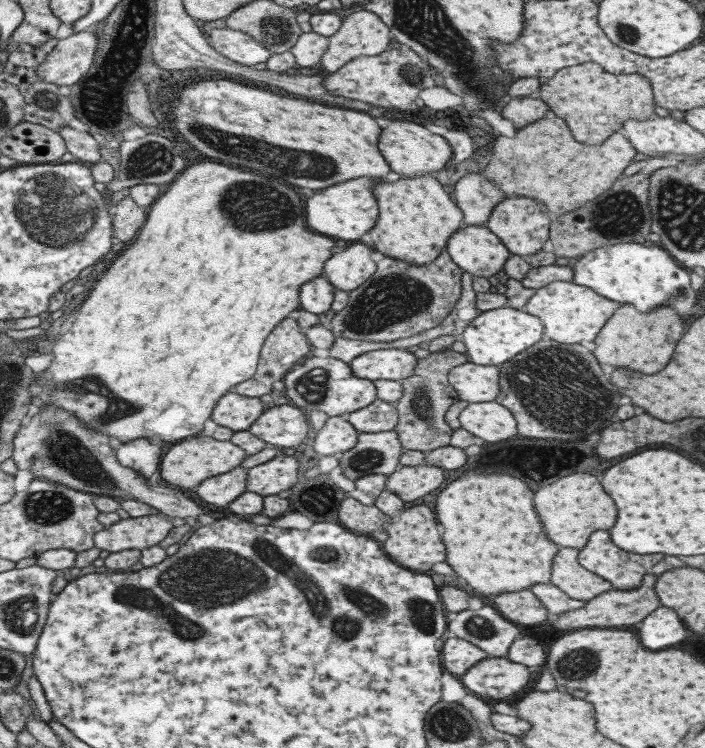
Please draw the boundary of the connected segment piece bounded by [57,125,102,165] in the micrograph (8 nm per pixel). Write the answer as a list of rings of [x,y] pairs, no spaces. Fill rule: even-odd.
[[[68,125],[59,128],[57,132],[64,140],[67,152],[80,160],[82,164],[91,165],[102,161],[98,141],[88,133],[77,132]]]

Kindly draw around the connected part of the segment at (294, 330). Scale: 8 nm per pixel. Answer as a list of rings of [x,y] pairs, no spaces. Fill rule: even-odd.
[[[289,316],[283,318],[275,325],[275,330],[271,330],[271,333],[265,337],[253,376],[232,387],[231,391],[249,398],[259,398],[259,396],[269,393],[271,384],[275,380],[282,380],[282,376],[309,352],[309,345],[305,340],[306,336],[301,333],[301,327],[295,322],[295,319]]]

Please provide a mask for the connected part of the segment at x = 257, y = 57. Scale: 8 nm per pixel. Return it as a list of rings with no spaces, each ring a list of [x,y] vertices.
[[[227,27],[211,30],[209,33],[211,47],[218,53],[238,64],[253,67],[265,63],[272,55],[263,45],[257,43],[251,35]]]

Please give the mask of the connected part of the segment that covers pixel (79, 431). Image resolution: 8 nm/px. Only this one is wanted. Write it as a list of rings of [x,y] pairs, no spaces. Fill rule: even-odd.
[[[41,408],[41,416],[33,416],[25,426],[13,436],[12,460],[19,470],[29,470],[35,479],[53,481],[73,490],[80,490],[92,496],[105,495],[117,500],[123,498],[138,499],[173,519],[182,518],[193,523],[206,519],[205,508],[193,496],[183,496],[179,490],[147,486],[147,478],[139,476],[129,468],[121,466],[111,452],[109,436],[93,434],[91,430],[81,428],[81,424],[65,414],[63,410]]]

